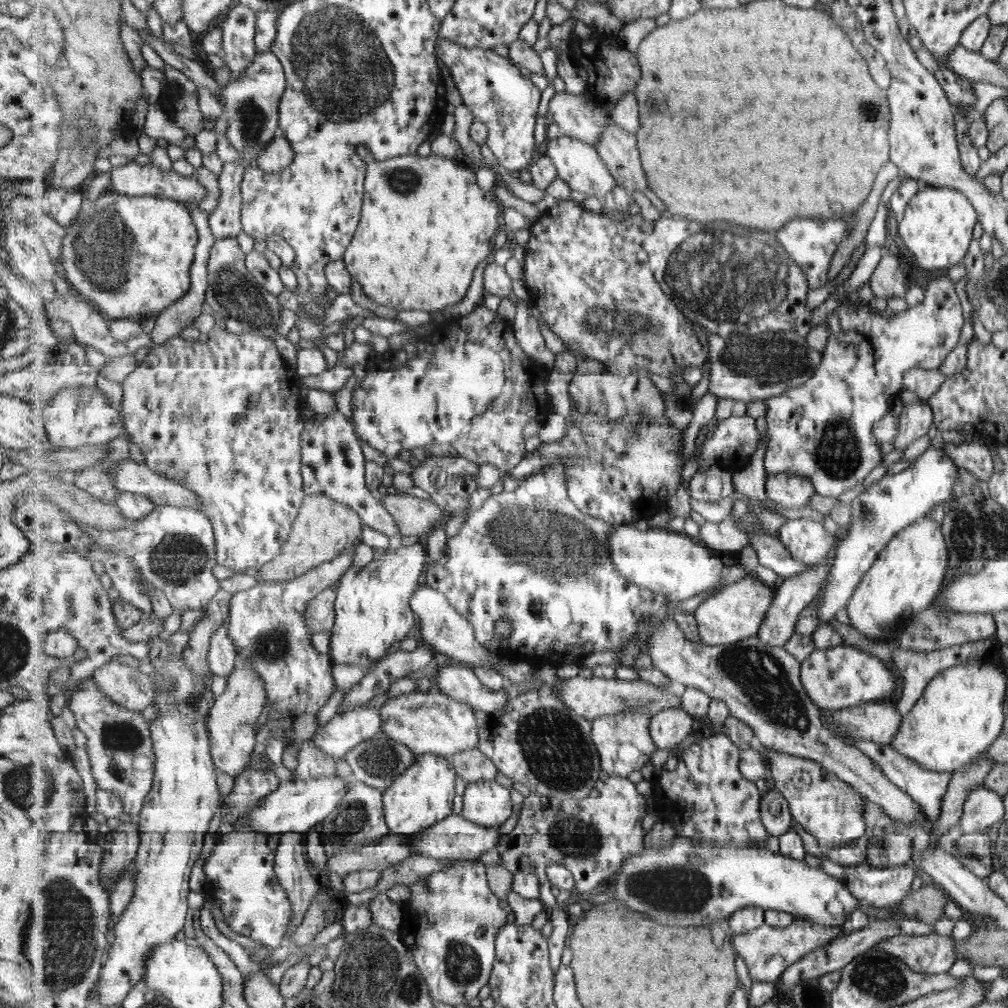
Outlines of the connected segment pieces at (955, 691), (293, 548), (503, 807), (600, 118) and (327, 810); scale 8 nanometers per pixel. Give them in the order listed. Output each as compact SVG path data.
M996 658L982 661L980 664L965 664L950 666L939 671L928 680L921 696L915 701L910 711L901 718L901 724L889 746L897 753L929 771L952 774L965 766L973 757L983 753L1001 732L1003 722L1003 695L1005 694L1005 679L1003 663Z
M306 495L300 515L295 519L290 537L281 549L281 555L259 567L258 582L280 583L304 575L321 564L333 562L346 548L352 547L363 532L359 513L330 496Z
M495 780L467 784L463 798L461 815L486 828L500 827L515 810L511 790Z
M563 91L556 93L548 103L549 112L563 134L594 147L602 139L610 118L588 96Z
M339 776L321 777L314 780L289 780L281 782L277 792L273 792L271 796L260 804L261 808L257 808L257 812L251 812L249 821L251 827L257 829L257 832L264 835L282 835L286 832L309 833L309 829L313 826L323 823L349 794L349 790L353 788L354 779Z

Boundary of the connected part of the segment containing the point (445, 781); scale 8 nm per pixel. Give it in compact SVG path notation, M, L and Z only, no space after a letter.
M419 755L419 760L384 792L385 822L389 826L390 834L421 834L427 832L427 828L433 828L437 823L448 819L453 812L455 776L457 770L445 756Z

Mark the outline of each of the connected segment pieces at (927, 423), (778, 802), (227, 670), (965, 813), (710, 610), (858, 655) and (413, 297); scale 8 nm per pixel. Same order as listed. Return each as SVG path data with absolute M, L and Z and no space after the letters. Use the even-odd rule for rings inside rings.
M926 402L904 404L897 417L897 432L892 440L895 450L904 450L913 440L927 434L931 428L932 413Z
M771 791L763 796L759 802L759 812L763 826L772 836L783 836L793 825L789 801L779 792Z
M229 622L212 636L208 659L210 670L215 676L231 676L239 660L239 654L235 641L229 636Z
M983 786L971 789L965 794L962 803L961 817L957 824L962 834L989 833L993 826L1003 821L1006 814L1005 798Z
M747 574L737 582L727 585L720 593L708 596L695 609L702 642L711 646L724 645L757 636L768 616L776 593L757 579Z
M843 644L829 649L815 649L811 656L802 662L801 680L816 705L832 711L871 701L883 701L893 694L897 678L893 676L891 668L877 656Z
M429 154L427 157L419 155L403 155L384 161L375 161L373 158L368 158L368 174L364 184L364 207L362 208L362 217L360 226L357 229L356 235L353 237L352 243L348 246L344 256L347 269L352 277L361 285L365 295L378 305L395 309L395 311L418 310L433 313L442 311L447 306L459 304L465 296L467 290L473 282L475 270L477 266L486 259L487 263L493 259L493 239L497 234L497 226L499 226L499 204L495 202L493 194L486 190L481 190L481 186L477 182L475 172L471 169L463 167L458 161L447 160L447 158Z

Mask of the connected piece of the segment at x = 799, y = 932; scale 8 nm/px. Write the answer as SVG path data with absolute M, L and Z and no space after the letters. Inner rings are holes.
M797 918L788 927L773 927L765 923L753 932L733 935L733 942L737 954L746 960L753 982L772 983L779 980L789 966L843 935L844 925L825 926Z

